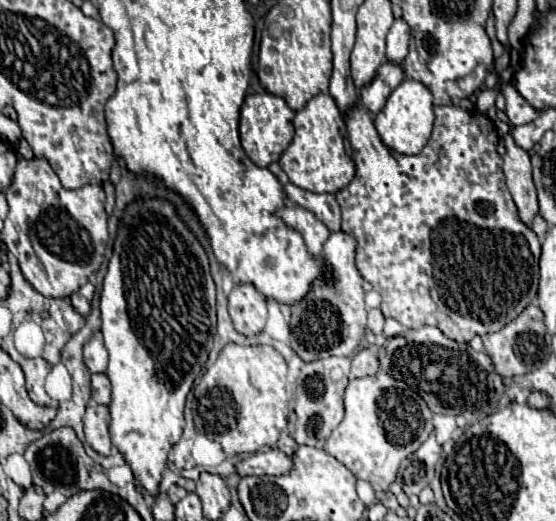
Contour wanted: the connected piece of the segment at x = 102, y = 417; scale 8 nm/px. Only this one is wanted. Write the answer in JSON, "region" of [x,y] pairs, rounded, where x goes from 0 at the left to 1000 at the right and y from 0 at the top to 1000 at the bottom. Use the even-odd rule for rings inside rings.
{"region":[[[162,777],[155,785],[155,797],[151,797],[155,850],[176,873],[198,873],[198,866],[201,866],[194,816],[198,816],[198,793],[194,793],[191,777]]]}

